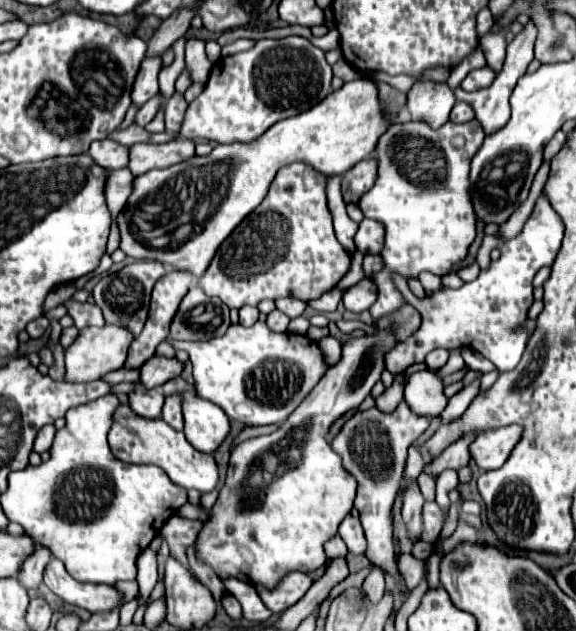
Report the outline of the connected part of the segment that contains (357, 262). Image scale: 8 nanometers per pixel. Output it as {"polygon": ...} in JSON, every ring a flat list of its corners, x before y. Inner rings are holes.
{"polygon":[[356,250,353,252,353,262,351,262,351,268,349,268,349,272,343,276,345,280,347,280,347,286,353,286,353,284,357,284,365,274,363,274,363,270,361,270,361,260,363,260,363,254]]}

